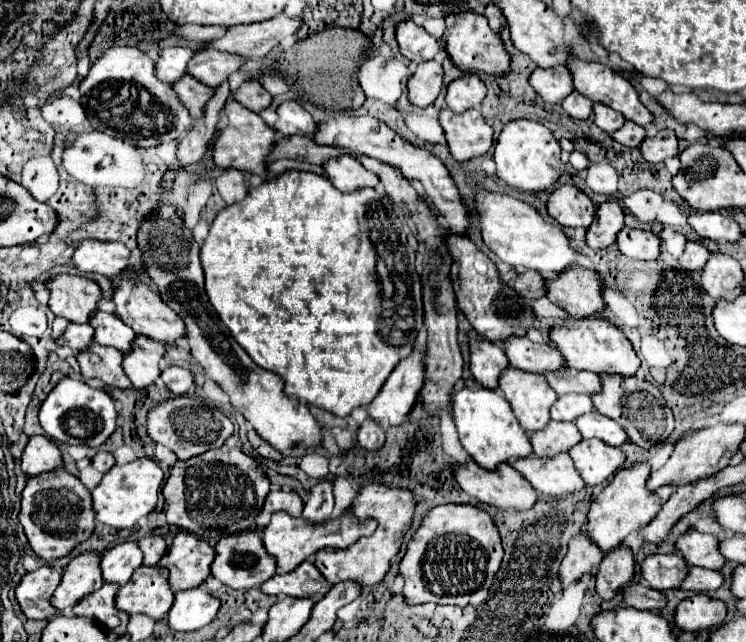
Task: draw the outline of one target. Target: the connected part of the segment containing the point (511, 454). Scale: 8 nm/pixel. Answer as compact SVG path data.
M457 389L453 395L453 419L461 445L473 457L473 461L487 471L495 471L501 463L513 463L533 453L529 435L519 431L519 423L515 423L515 415L511 415L511 405L507 399L503 399L499 389Z

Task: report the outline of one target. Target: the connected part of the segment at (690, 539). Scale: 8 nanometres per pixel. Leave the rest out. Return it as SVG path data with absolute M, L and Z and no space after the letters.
M689 531L687 535L683 535L683 539L677 539L677 549L691 565L705 569L721 569L727 561L719 553L719 539L699 531Z

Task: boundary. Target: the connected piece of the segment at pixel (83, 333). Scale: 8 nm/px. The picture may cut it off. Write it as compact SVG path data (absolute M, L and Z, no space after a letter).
M69 323L65 335L61 339L57 339L57 345L67 345L71 347L75 353L85 351L91 341L93 341L93 333L95 329L91 325L77 325L77 323Z

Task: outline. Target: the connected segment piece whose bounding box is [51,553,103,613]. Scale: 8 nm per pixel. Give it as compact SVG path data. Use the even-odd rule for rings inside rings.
M81 553L65 567L65 575L59 587L55 589L51 603L57 609L57 613L63 613L65 609L75 607L81 599L97 591L101 585L103 579L99 575L99 555Z

